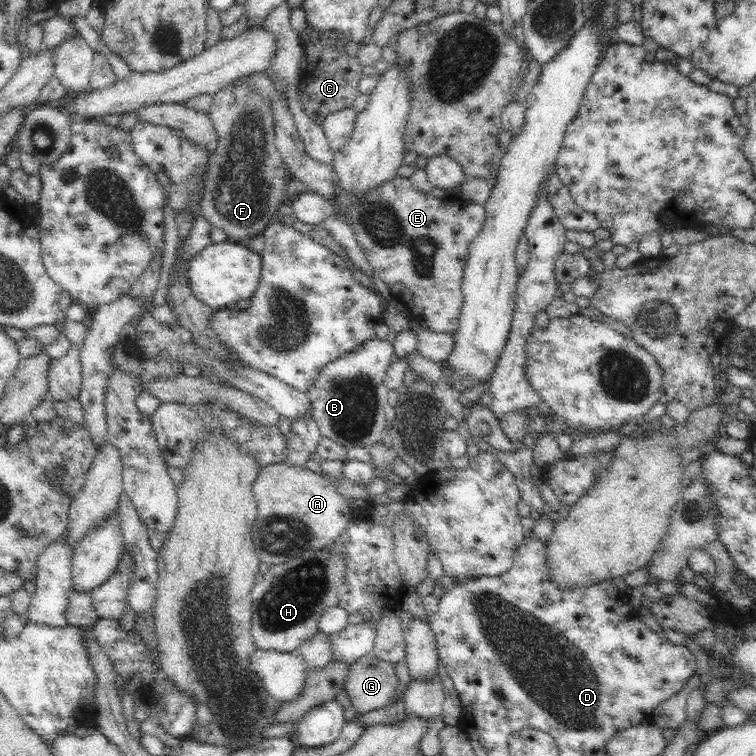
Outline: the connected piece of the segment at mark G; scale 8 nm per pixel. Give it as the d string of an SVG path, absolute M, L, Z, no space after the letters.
M368 654L350 665L344 688L359 714L382 708L398 690L396 665Z

